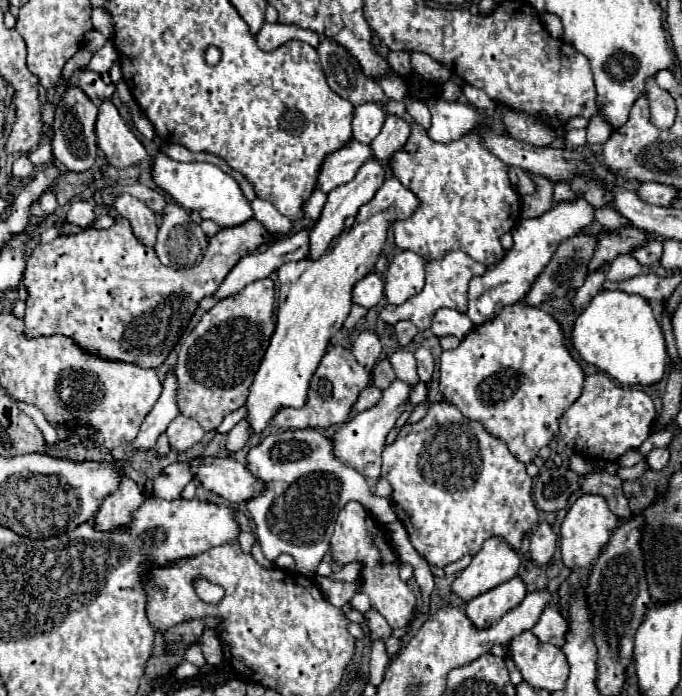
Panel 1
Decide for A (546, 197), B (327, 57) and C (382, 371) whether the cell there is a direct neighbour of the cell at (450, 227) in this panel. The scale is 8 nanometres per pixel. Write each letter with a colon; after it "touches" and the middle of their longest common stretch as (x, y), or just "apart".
A: touches (519, 206)
B: touches (383, 90)
C: apart

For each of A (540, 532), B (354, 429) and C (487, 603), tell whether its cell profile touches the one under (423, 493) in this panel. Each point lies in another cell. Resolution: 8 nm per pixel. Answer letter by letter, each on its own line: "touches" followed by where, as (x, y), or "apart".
A: touches (534, 527)
B: touches (381, 461)
C: apart

